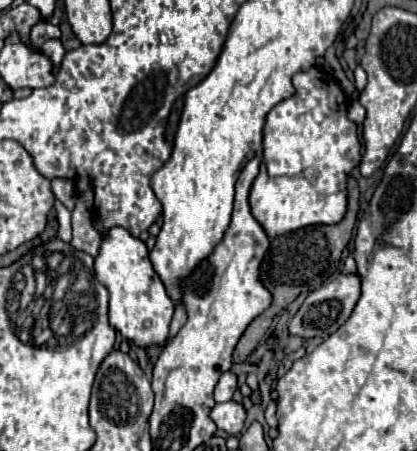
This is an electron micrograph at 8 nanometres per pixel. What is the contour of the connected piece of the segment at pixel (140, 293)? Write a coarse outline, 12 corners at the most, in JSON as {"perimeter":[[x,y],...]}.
{"perimeter":[[126,228],[94,258],[110,324],[142,348],[166,344],[174,302],[146,244]]}

